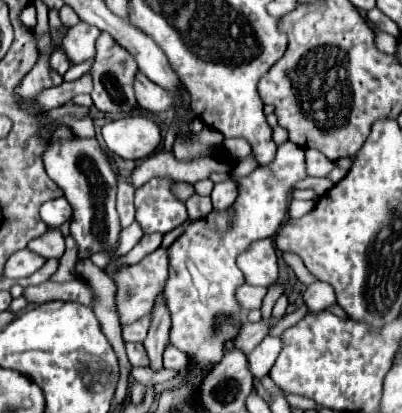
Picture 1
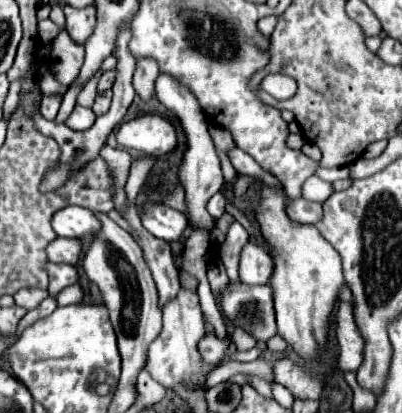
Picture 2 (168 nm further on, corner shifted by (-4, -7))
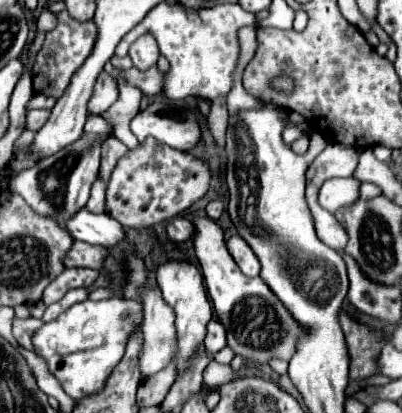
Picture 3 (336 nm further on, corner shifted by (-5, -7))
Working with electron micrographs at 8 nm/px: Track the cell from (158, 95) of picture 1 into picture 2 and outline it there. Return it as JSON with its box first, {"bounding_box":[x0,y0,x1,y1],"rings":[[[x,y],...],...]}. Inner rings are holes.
{"bounding_box":[133,59,159,101],"rings":[[[137,59],[137,71],[133,75],[133,87],[135,93],[141,97],[141,101],[151,101],[155,97],[155,79],[159,75],[159,67],[153,59]]]}

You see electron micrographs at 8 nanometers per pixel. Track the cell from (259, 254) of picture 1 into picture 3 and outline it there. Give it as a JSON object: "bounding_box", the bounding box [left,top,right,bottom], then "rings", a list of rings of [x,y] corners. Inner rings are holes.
{"bounding_box":[226,235,260,277],"rings":[[[232,235],[226,239],[226,247],[232,255],[232,259],[236,261],[236,265],[240,267],[240,271],[248,277],[256,277],[260,273],[260,263],[256,259],[256,255],[252,253],[252,249],[248,247],[248,243],[240,237],[240,235]]]}

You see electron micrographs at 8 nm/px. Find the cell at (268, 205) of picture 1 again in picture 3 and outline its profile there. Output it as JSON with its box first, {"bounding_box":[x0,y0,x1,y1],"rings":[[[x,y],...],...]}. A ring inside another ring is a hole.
{"bounding_box":[318,177,360,213],"rings":[[[354,177],[328,179],[320,188],[318,202],[330,213],[336,213],[340,207],[350,207],[360,199],[358,189],[360,181]]]}

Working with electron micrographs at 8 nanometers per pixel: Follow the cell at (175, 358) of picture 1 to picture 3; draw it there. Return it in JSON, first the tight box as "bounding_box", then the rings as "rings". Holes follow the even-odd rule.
{"bounding_box":[204,319,226,355],"rings":[[[212,319],[206,329],[208,329],[208,333],[206,333],[204,345],[206,345],[208,353],[214,355],[214,353],[218,353],[222,347],[226,347],[226,331],[224,331],[224,327],[222,327],[216,319]]]}

